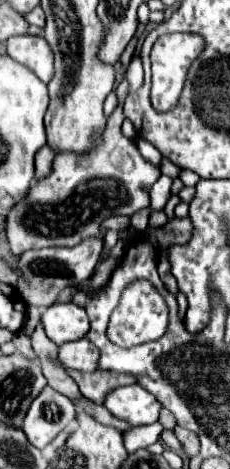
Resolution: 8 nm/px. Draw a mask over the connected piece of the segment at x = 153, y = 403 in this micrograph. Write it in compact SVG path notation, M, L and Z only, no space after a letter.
M131 384L111 390L105 396L103 406L119 420L125 420L131 426L153 424L159 420L161 404L151 396L143 386Z

